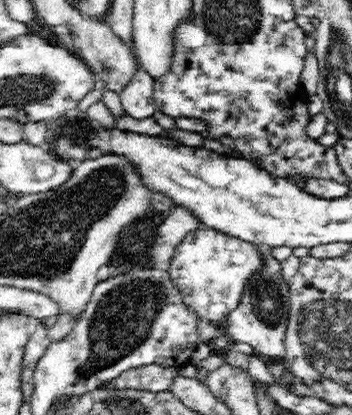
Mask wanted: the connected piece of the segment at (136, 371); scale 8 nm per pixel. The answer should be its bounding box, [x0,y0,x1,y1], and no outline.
[102,364,178,393]

